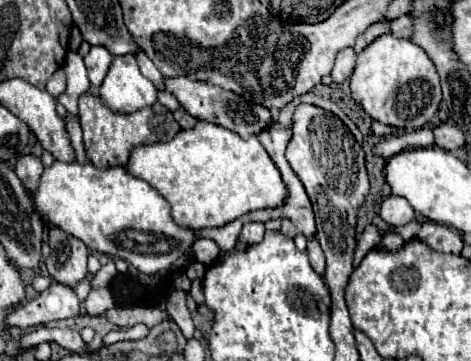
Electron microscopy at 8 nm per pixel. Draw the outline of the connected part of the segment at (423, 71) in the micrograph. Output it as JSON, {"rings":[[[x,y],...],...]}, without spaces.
{"rings":[[[391,33],[377,37],[357,55],[351,73],[351,95],[361,109],[379,123],[413,131],[423,127],[439,109],[441,85],[433,61],[411,39],[397,39]]]}

